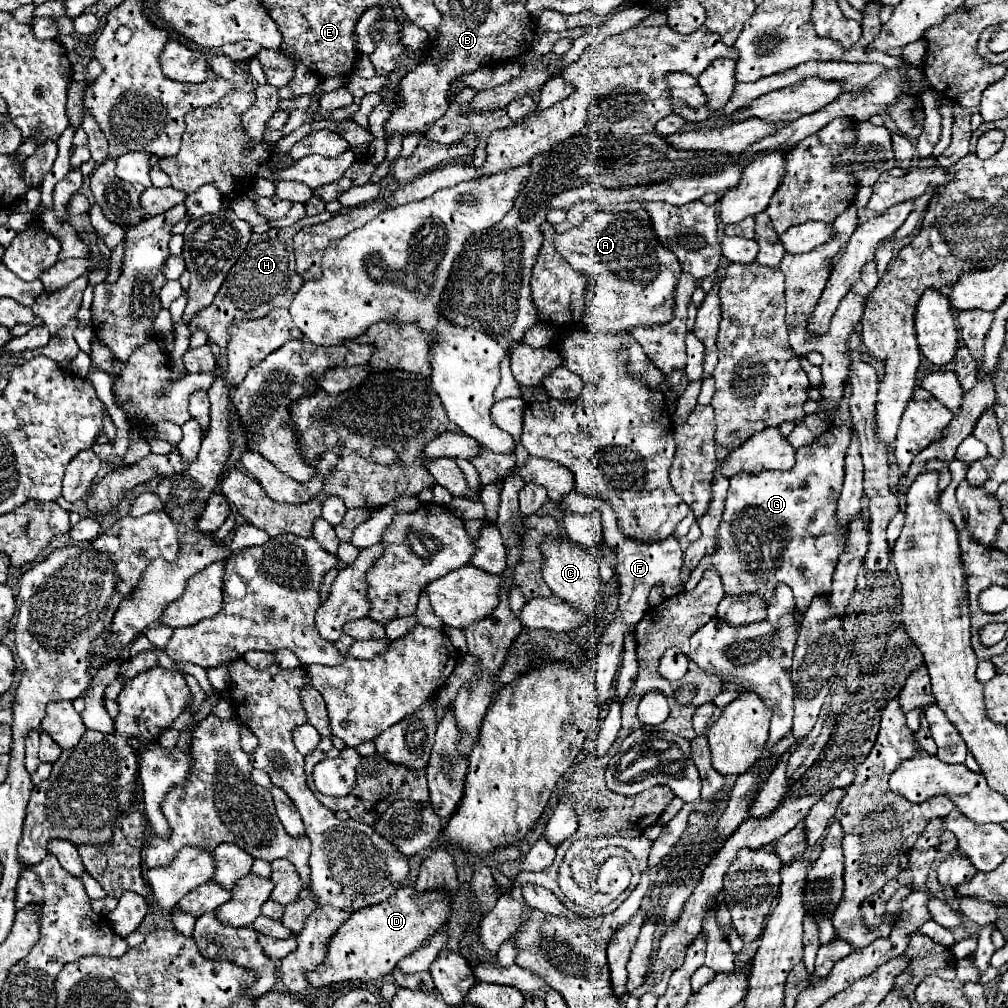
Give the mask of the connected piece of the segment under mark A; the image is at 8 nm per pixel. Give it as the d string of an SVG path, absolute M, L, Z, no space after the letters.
M638 207L636 211L620 211L620 213L606 213L598 211L596 215L588 217L582 227L568 229L566 233L556 235L554 241L556 251L576 269L584 271L592 281L586 291L588 299L588 313L584 315L586 325L594 331L628 331L628 327L648 327L648 325L664 325L672 319L674 313L674 295L676 295L676 281L680 279L680 261L672 251L666 251L652 227L648 213Z

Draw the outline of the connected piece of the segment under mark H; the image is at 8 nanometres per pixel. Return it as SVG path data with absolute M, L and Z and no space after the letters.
M328 211L314 215L314 217L304 217L296 221L290 227L284 229L270 229L268 233L252 233L248 247L240 255L240 259L234 263L230 269L228 277L224 279L224 285L216 293L214 301L210 307L202 309L190 323L190 329L204 329L210 337L210 343L218 345L220 349L226 347L228 343L228 329L232 327L234 321L242 319L260 319L266 317L272 309L284 307L288 309L294 295L298 289L304 285L304 279L296 275L294 271L294 249L292 249L292 237L298 233L302 227L312 225L312 223L322 223L328 221L332 215Z

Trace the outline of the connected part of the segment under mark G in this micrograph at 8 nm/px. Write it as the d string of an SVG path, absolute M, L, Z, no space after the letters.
M832 425L820 439L814 443L800 447L796 451L796 465L790 471L768 471L758 475L738 473L730 477L730 489L726 495L726 509L716 533L716 551L704 557L698 567L690 573L688 581L684 583L686 591L692 591L703 576L705 565L716 567L722 577L726 595L750 595L756 593L770 601L774 595L776 583L786 583L792 587L796 597L796 607L802 611L808 609L812 599L828 591L832 585L832 573L836 569L838 557L846 549L844 529L836 525L836 501L840 497L842 481L844 481L844 457L846 449L850 447L852 427L848 425Z

